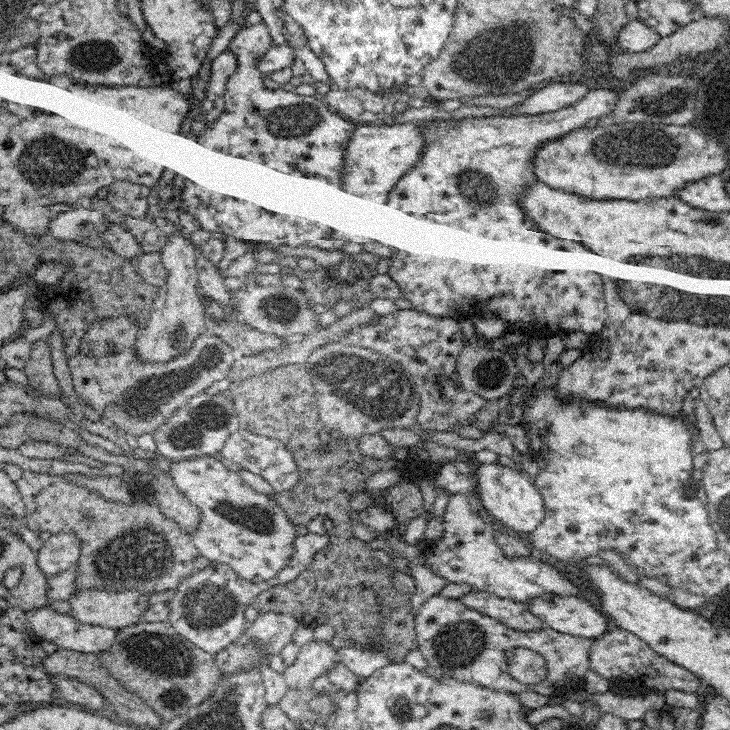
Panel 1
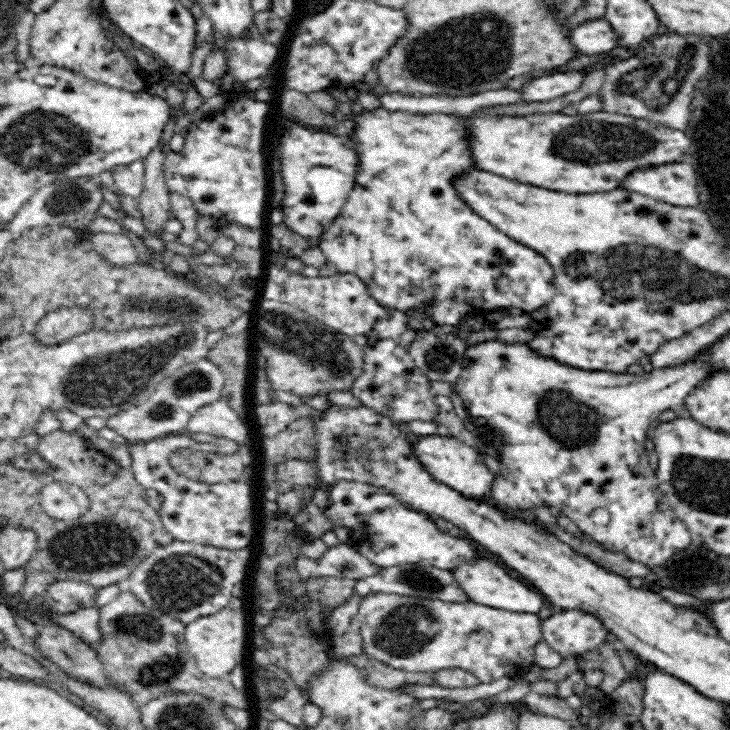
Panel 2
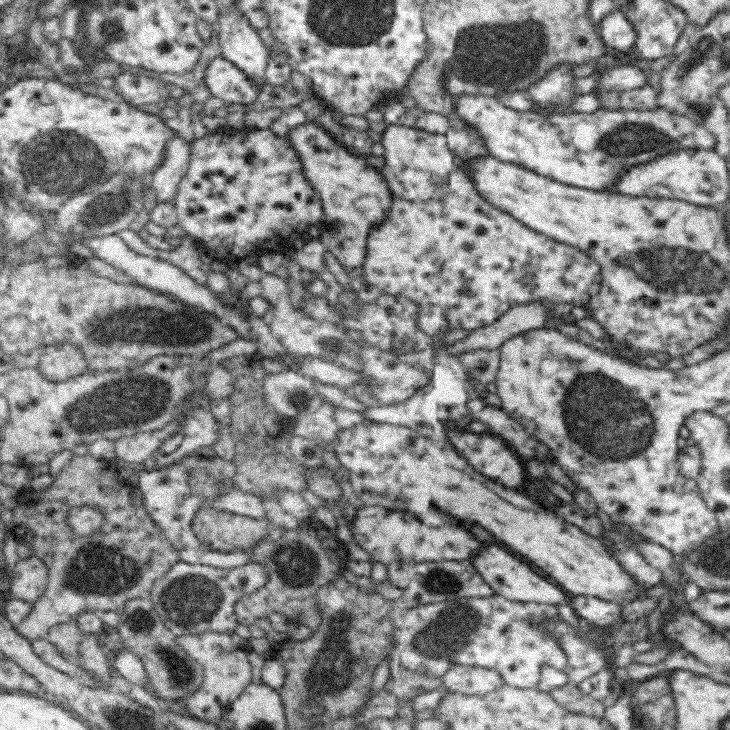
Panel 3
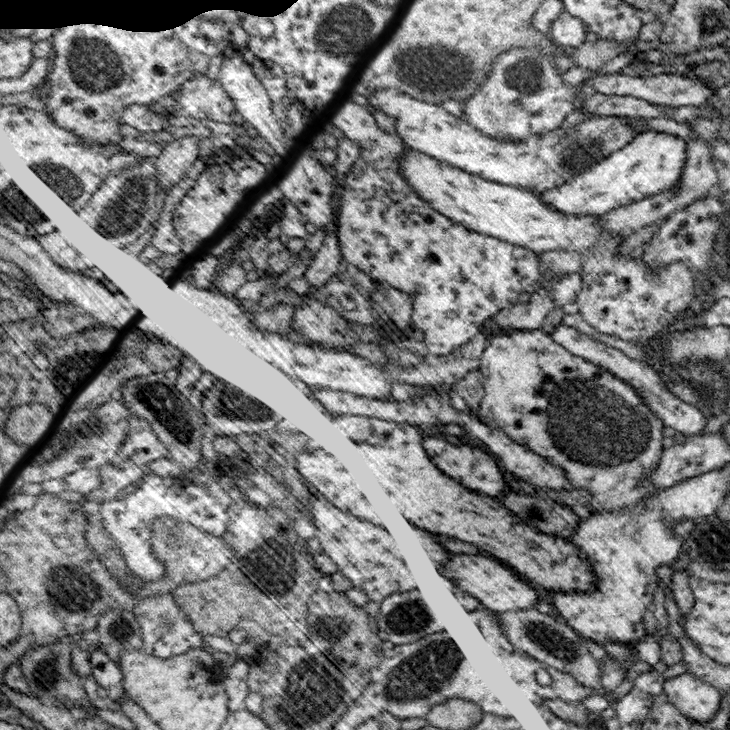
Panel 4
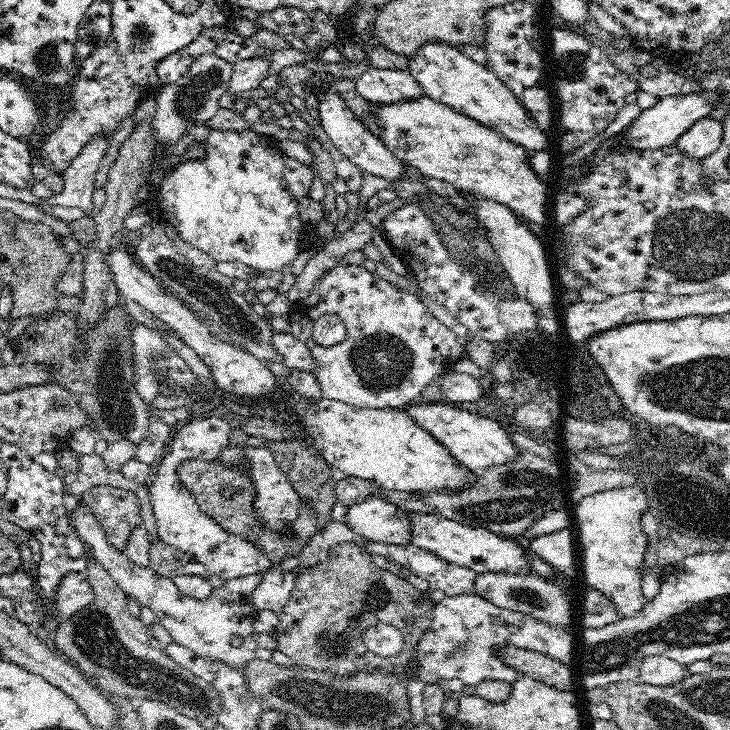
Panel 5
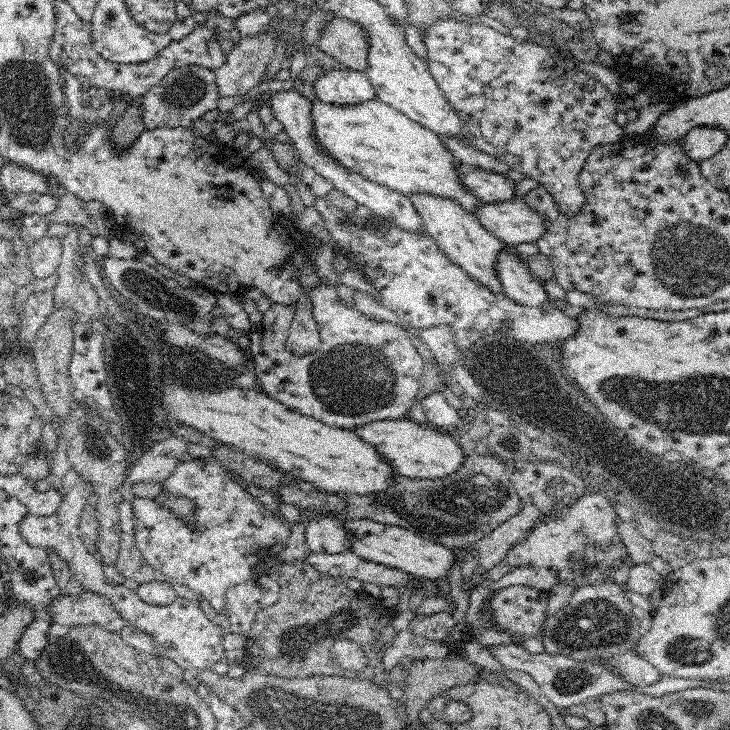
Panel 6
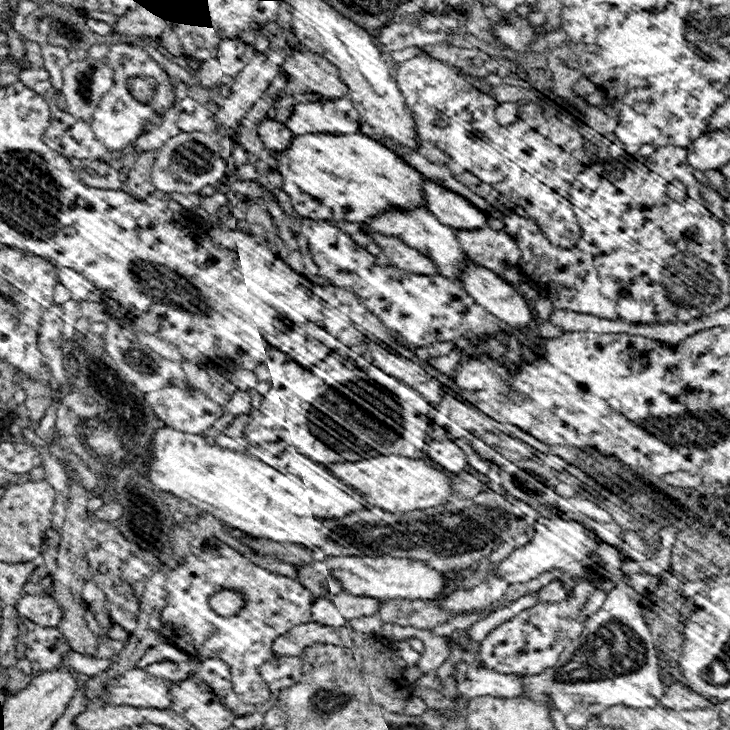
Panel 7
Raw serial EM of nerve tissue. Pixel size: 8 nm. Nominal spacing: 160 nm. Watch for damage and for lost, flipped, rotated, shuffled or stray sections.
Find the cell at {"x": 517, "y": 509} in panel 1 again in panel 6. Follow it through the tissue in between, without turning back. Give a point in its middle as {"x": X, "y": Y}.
{"x": 418, "y": 451}

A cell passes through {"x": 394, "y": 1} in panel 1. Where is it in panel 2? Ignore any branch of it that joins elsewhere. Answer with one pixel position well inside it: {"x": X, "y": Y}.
{"x": 497, "y": 23}

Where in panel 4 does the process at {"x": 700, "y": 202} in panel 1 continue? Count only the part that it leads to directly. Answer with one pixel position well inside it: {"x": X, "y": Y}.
{"x": 654, "y": 164}

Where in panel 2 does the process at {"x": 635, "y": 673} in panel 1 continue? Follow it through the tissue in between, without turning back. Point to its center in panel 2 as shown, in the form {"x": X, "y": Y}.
{"x": 569, "y": 632}

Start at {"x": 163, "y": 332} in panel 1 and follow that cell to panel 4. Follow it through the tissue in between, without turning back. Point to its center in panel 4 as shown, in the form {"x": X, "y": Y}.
{"x": 172, "y": 166}

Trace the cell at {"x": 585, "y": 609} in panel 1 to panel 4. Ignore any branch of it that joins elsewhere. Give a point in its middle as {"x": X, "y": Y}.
{"x": 499, "y": 588}

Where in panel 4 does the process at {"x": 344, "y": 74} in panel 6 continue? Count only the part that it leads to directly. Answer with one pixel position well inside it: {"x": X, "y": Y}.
{"x": 456, "y": 278}

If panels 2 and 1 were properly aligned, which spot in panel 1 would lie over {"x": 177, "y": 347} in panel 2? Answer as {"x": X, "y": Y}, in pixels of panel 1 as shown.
{"x": 201, "y": 374}

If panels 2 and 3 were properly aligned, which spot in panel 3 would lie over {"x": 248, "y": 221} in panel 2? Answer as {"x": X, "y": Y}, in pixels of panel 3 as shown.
{"x": 260, "y": 240}

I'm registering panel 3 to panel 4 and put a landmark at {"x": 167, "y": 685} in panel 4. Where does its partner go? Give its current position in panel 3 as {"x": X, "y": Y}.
{"x": 182, "y": 663}

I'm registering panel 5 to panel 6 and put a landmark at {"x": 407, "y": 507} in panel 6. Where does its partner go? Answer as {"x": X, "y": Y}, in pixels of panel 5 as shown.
{"x": 433, "y": 492}

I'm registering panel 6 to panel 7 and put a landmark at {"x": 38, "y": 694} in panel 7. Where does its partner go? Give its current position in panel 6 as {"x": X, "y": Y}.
{"x": 14, "y": 610}

